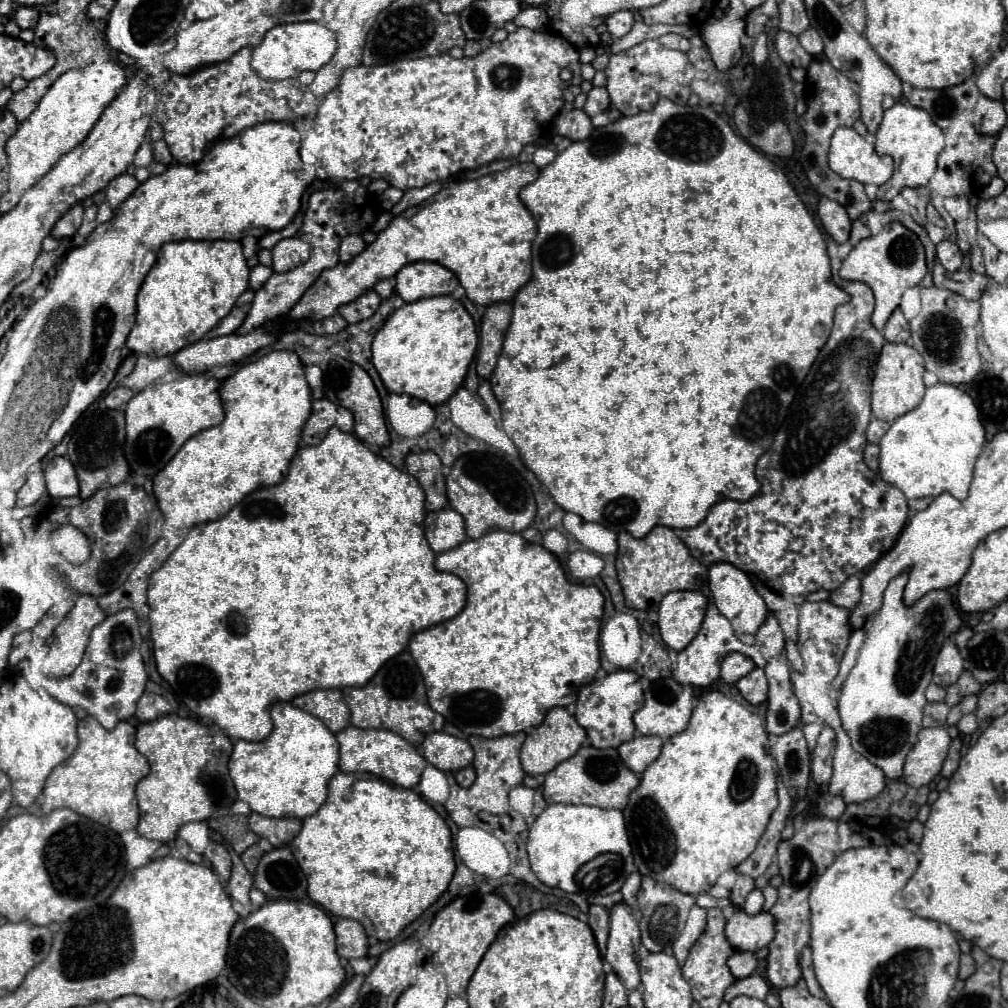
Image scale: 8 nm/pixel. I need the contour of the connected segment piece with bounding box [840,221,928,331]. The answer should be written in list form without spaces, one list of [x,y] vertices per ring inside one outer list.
[[[894,221],[888,223],[880,235],[862,239],[862,243],[858,243],[858,247],[850,251],[850,255],[842,261],[840,277],[848,281],[862,281],[874,291],[876,309],[872,315],[872,323],[878,331],[882,331],[890,313],[900,305],[902,293],[908,287],[916,287],[926,275],[926,271],[926,255],[918,235],[906,229],[900,221]]]

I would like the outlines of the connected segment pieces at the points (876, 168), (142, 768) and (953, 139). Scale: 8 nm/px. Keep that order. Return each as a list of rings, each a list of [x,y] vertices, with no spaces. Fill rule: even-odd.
[[[838,127],[834,131],[828,161],[830,169],[840,177],[864,185],[882,185],[894,173],[892,159],[888,155],[878,155],[874,145],[852,127]]]
[[[88,715],[78,723],[78,739],[80,743],[74,755],[50,773],[42,793],[40,809],[50,813],[58,807],[68,807],[116,833],[136,829],[138,803],[134,789],[138,781],[150,773],[146,757],[134,747],[136,725],[122,721],[114,731],[108,731]]]
[[[960,115],[944,131],[944,137],[946,137],[946,147],[938,155],[938,169],[928,183],[932,195],[942,195],[942,197],[980,195],[982,189],[990,183],[990,179],[998,175],[996,165],[992,163],[992,147],[996,143],[996,135],[978,133],[974,125],[964,115]]]

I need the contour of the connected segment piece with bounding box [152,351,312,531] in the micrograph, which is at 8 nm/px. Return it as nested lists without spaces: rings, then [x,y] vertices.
[[[272,351],[258,361],[242,365],[230,379],[222,383],[220,397],[226,419],[220,425],[190,437],[172,457],[172,461],[152,479],[156,503],[164,515],[164,523],[174,531],[216,521],[258,487],[282,483],[288,475],[290,461],[298,451],[302,427],[312,411],[312,395],[304,377],[304,365],[294,351]]]

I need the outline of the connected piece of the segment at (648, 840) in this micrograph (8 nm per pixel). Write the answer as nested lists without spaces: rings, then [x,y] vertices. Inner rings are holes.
[[[720,691],[704,693],[692,711],[688,727],[664,743],[660,757],[644,771],[642,783],[630,793],[624,819],[634,863],[640,875],[650,875],[676,891],[688,895],[706,893],[724,871],[736,869],[756,849],[776,807],[774,757],[770,755],[762,719]]]

